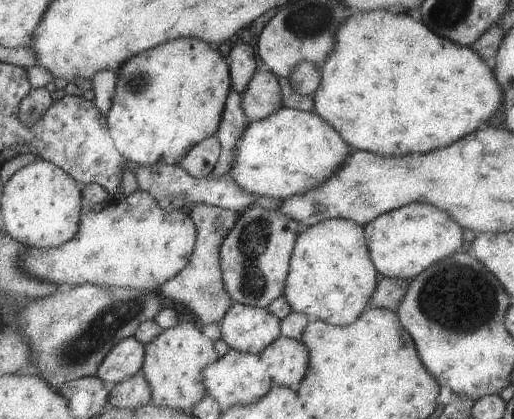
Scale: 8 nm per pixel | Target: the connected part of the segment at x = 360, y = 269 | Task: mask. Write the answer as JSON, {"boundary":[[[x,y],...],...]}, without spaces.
{"boundary":[[[329,218],[308,227],[296,237],[281,297],[293,312],[346,326],[367,309],[379,277],[369,255],[364,226],[343,218]]]}

